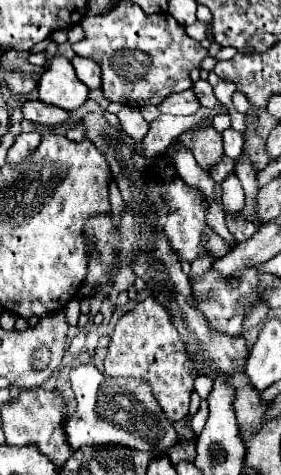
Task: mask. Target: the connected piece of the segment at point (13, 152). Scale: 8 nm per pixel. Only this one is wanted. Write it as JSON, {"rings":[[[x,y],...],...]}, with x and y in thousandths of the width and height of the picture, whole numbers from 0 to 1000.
{"rings":[[[71,280],[57,293],[50,293],[50,305],[28,314],[28,331],[21,339],[36,347],[64,347],[78,335],[93,335],[142,301],[149,284],[142,280]]]}

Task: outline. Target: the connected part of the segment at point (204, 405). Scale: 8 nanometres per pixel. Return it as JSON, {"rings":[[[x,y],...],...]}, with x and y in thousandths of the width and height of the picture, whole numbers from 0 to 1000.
{"rings":[[[715,842],[712,865],[683,878],[683,903],[698,912],[698,920],[719,912],[719,899],[726,899],[726,886],[740,878],[740,842]]]}

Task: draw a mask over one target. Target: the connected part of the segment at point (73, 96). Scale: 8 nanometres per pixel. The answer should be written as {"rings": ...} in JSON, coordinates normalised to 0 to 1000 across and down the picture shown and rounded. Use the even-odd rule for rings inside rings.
{"rings":[[[199,116],[171,133],[164,149],[142,162],[135,192],[142,192],[142,213],[185,217],[228,234],[263,234],[292,225],[299,213],[313,208],[313,183],[270,162],[249,124],[221,116]],[[192,208],[221,208],[221,213],[192,213]]]}

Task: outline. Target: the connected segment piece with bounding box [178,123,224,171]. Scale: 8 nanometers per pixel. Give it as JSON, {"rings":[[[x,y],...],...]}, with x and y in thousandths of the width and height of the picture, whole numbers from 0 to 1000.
{"rings":[[[747,259],[712,267],[712,272],[690,272],[690,276],[662,276],[633,288],[641,305],[676,314],[698,343],[719,352],[719,356],[747,356],[762,352],[790,326],[797,326],[797,314],[790,314],[790,280],[776,280]]]}

